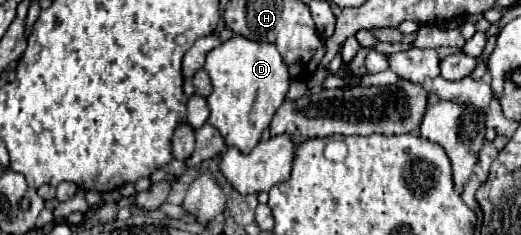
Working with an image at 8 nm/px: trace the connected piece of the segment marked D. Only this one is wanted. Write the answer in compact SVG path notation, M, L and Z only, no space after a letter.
M233 35L229 41L209 51L205 71L213 83L213 93L207 97L211 111L209 123L219 129L227 145L237 147L243 153L251 151L259 143L263 129L269 127L273 113L283 103L291 85L289 67L277 45L257 43L243 35Z

